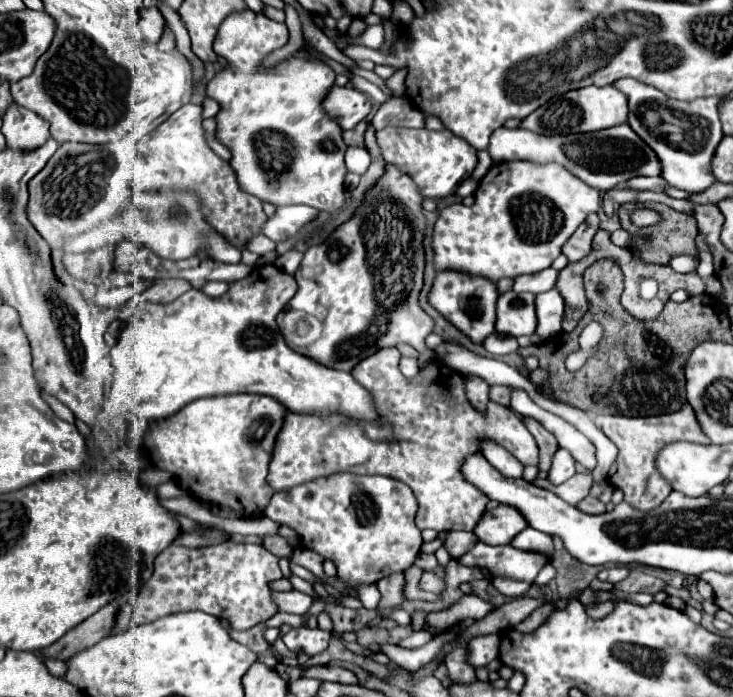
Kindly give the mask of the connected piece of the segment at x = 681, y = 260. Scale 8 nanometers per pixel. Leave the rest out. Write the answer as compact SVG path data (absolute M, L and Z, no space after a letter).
M675 254L675 256L671 256L671 262L669 262L669 266L673 270L683 272L683 274L695 272L697 264L699 264L699 256L693 256L693 254Z

